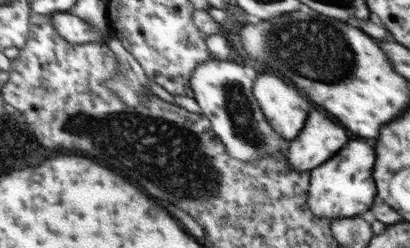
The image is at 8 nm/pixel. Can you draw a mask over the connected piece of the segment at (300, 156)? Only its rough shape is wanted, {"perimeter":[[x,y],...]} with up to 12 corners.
{"perimeter":[[321,112],[309,116],[286,162],[312,171],[347,144],[347,132]]}

